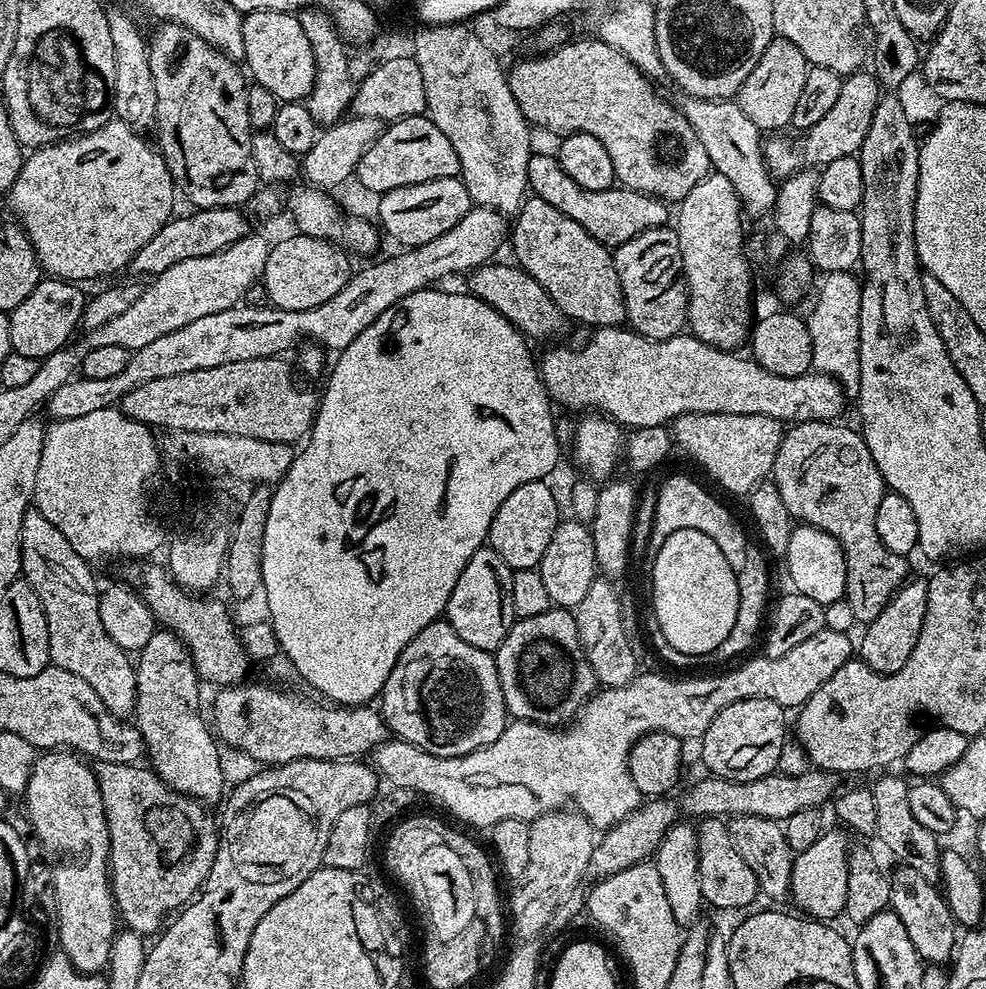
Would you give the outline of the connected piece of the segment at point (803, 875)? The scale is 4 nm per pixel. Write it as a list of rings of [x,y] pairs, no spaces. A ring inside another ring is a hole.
[[[826,830],[818,838],[818,842],[814,842],[801,852],[795,853],[792,862],[792,873],[790,874],[790,900],[797,904],[799,911],[803,915],[821,922],[835,921],[835,916],[838,917],[843,913],[846,906],[846,878],[848,877],[848,853],[850,851],[849,837],[843,831],[832,832]]]

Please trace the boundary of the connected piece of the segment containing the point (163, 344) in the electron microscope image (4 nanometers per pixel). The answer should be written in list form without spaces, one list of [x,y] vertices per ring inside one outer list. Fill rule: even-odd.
[[[474,206],[460,219],[458,226],[450,226],[450,230],[434,238],[434,242],[419,244],[417,248],[405,247],[397,256],[388,256],[377,264],[368,264],[361,272],[360,269],[353,271],[346,286],[342,286],[342,290],[338,290],[330,302],[322,302],[322,306],[314,306],[310,310],[295,312],[271,306],[237,306],[198,318],[196,322],[190,322],[173,333],[163,334],[162,338],[155,339],[148,346],[133,351],[125,369],[114,378],[97,379],[81,375],[66,381],[46,401],[46,409],[53,421],[81,417],[94,410],[119,405],[122,397],[142,382],[170,378],[190,370],[226,366],[226,362],[284,354],[287,348],[295,349],[307,340],[319,344],[329,353],[338,354],[350,346],[350,342],[354,342],[354,338],[358,338],[358,334],[362,334],[362,330],[366,330],[374,318],[390,310],[394,302],[435,285],[443,276],[456,276],[459,272],[467,274],[489,263],[495,257],[492,255],[503,244],[505,247],[509,239],[510,224],[504,220],[507,220],[505,213]]]

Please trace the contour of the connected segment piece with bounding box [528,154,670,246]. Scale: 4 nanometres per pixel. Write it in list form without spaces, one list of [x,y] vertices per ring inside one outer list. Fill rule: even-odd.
[[[533,154],[528,163],[528,186],[531,195],[542,198],[542,202],[550,202],[550,206],[562,210],[562,214],[574,218],[574,222],[578,222],[586,234],[609,246],[630,242],[630,238],[651,228],[663,228],[670,220],[669,205],[656,196],[647,196],[623,186],[582,190],[582,186],[578,186],[578,182],[574,182],[574,178],[562,170],[555,155]]]

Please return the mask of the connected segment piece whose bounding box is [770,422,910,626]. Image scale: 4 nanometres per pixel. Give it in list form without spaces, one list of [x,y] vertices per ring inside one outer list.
[[[828,422],[789,427],[778,446],[770,480],[778,486],[793,521],[830,534],[842,546],[846,562],[844,599],[850,602],[857,622],[867,626],[909,579],[909,561],[886,550],[882,538],[878,538],[874,518],[886,485],[863,435],[843,426],[832,427],[836,426]]]

